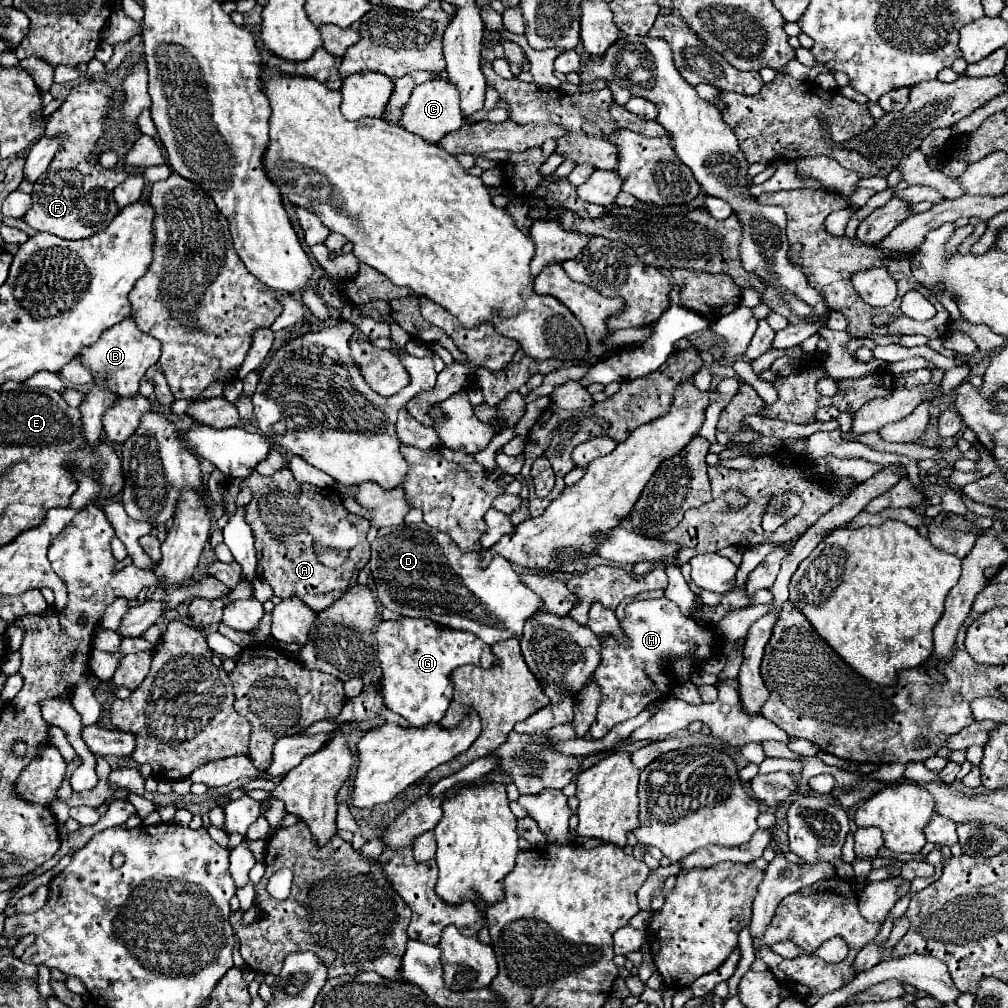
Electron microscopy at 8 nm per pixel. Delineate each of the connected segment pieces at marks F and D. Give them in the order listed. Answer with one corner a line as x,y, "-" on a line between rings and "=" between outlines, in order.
83,80
71,88
63,106
45,120
45,136
63,136
63,144
51,160
47,172
43,172
33,186
33,206
23,218
31,228
65,240
81,240
103,232
119,214
113,188
127,178
125,168
103,168
99,164
89,164
89,156
99,150
99,140
105,134
103,122
109,114
111,96
113,88
109,84
=
421,524
381,528
371,544
371,574
377,600
403,616
431,618
449,628
473,632
493,646
509,636
521,636
525,622
543,610
543,602
531,592
503,556
495,556
487,568
479,568
481,554
463,554
451,538

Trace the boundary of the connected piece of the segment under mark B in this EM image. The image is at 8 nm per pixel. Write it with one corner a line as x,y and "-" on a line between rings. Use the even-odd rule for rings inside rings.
125,318
117,326
103,332
103,336
91,348
83,348
83,352
77,358
93,372
93,380
101,388
107,388
117,396
133,396
139,390
139,380
145,376
149,366
159,362
159,356
159,340
155,340
149,334
143,334
131,318

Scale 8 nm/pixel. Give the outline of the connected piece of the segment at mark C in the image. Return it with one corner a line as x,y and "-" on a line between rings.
435,74
435,80
415,86
415,92
411,94
409,102
403,108
399,126
403,126
407,132
421,136
429,144
439,144
439,140
447,132
455,132
459,126
463,126
463,116
459,108
459,92
445,78
445,74

